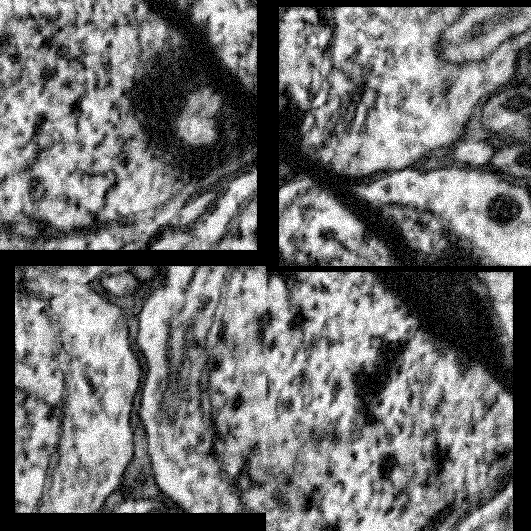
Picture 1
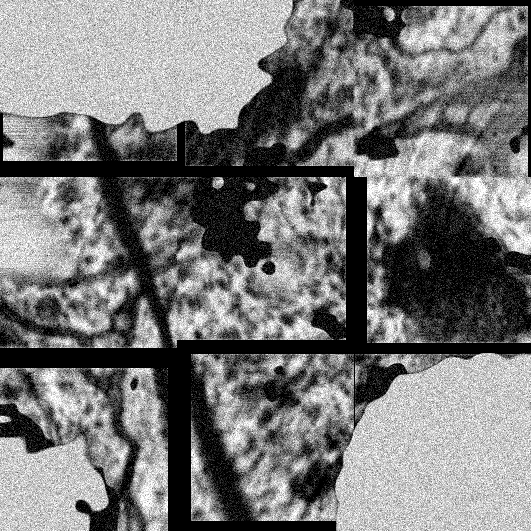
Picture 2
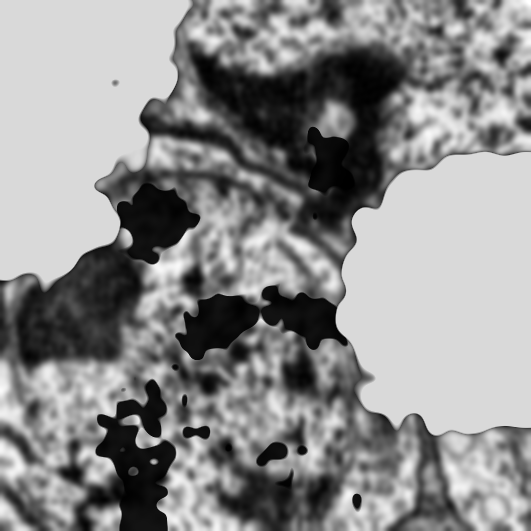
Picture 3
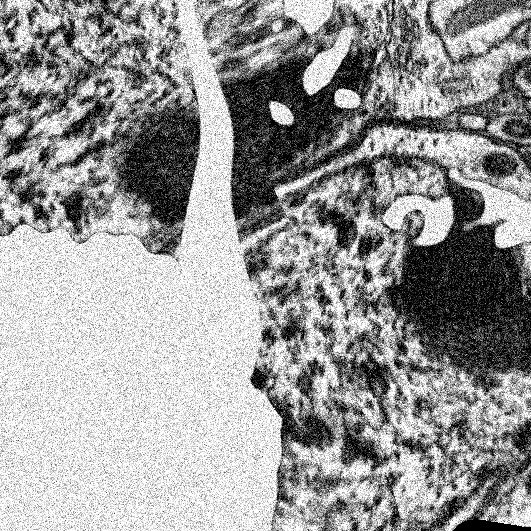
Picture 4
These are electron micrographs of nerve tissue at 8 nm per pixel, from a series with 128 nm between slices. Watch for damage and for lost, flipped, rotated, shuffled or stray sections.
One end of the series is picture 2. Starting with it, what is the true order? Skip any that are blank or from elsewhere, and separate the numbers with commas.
2, 4, 1, 3

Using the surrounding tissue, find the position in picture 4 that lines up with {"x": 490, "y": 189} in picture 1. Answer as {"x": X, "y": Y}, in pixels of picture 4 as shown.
{"x": 476, "y": 147}

